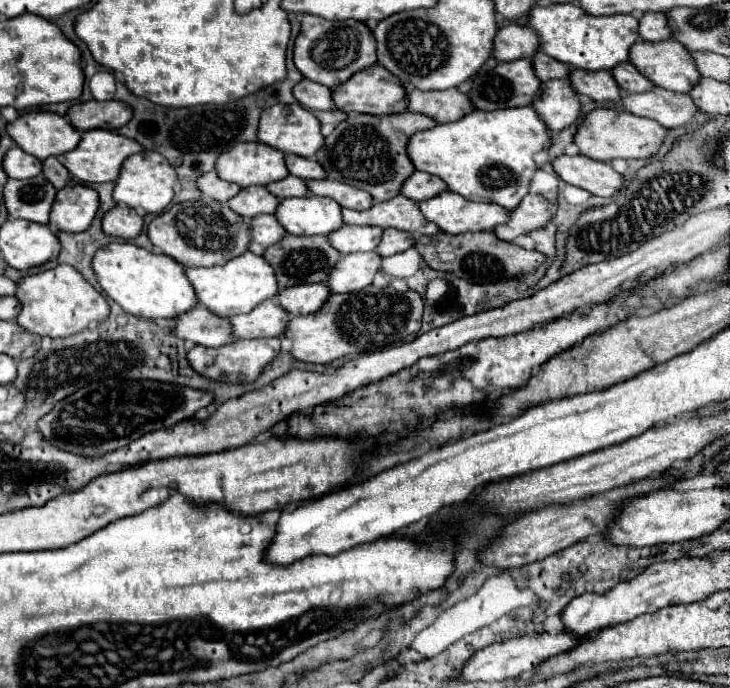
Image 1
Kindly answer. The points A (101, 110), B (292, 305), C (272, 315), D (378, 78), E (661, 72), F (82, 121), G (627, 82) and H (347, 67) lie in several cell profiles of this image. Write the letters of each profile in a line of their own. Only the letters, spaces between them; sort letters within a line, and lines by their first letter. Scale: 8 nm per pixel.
A F
B
C
D
E
G
H

